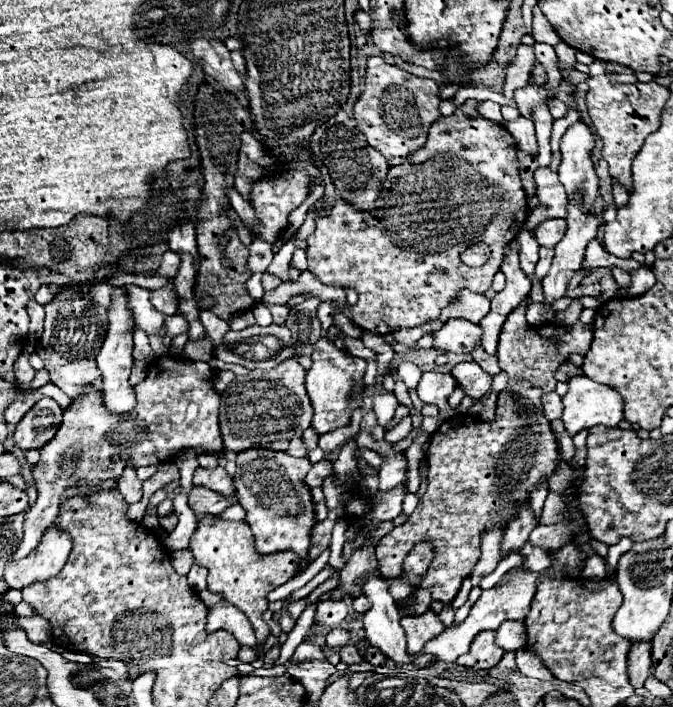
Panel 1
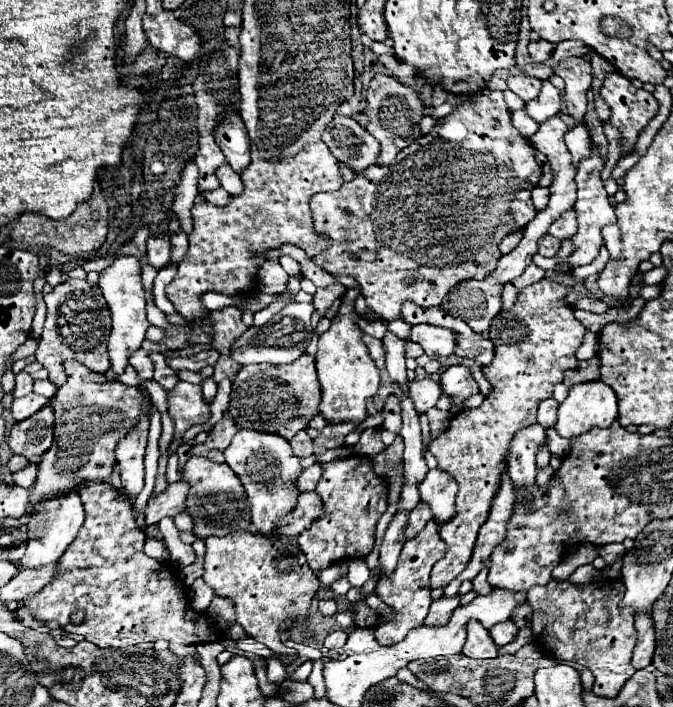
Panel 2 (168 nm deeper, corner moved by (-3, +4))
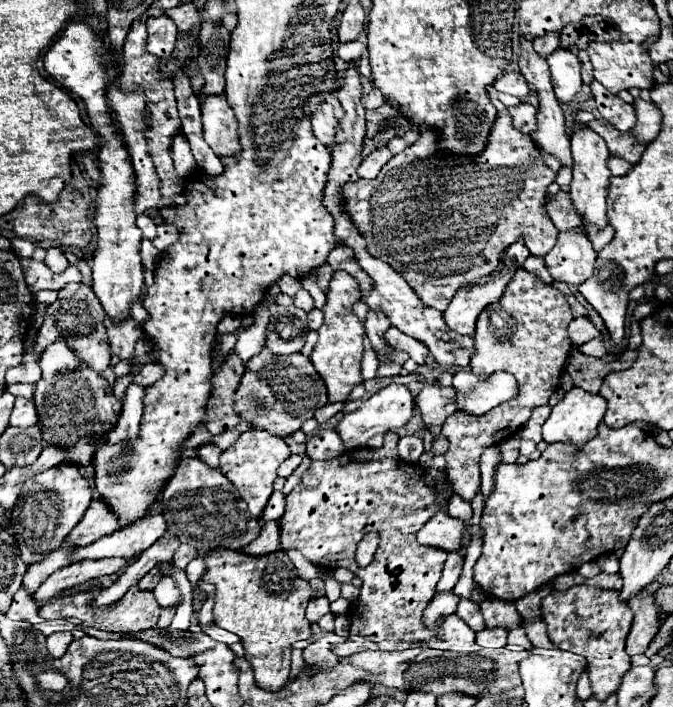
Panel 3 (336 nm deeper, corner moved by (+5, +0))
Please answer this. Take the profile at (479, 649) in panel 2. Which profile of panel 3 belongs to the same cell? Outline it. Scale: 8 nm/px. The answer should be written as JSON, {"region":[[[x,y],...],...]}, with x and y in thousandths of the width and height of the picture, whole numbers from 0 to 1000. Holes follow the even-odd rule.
{"region":[[[577,610],[571,615],[568,635],[529,635],[529,638],[514,638],[514,644],[505,644],[490,652],[464,652],[461,663],[449,672],[449,680],[428,700],[428,717],[416,731],[419,777],[422,779],[440,777],[461,796],[481,805],[514,802],[529,816],[538,819],[535,850],[523,853],[520,864],[526,867],[517,870],[520,901],[514,904],[514,909],[493,915],[493,921],[502,929],[520,929],[538,921],[603,918],[603,915],[612,915],[612,907],[630,907],[636,915],[672,918],[681,924],[707,924],[713,921],[713,912],[707,909],[707,895],[678,868],[660,876],[660,884],[654,887],[651,895],[642,895],[627,884],[624,870],[630,867],[636,850],[648,839],[645,833],[654,819],[666,782],[660,777],[624,771],[618,765],[618,754],[624,751],[624,745],[642,731],[642,726],[648,726],[648,709],[645,709],[642,692],[636,692],[630,683],[630,663],[621,655],[603,655],[591,646],[591,638],[588,638],[591,621],[594,618],[585,610]],[[550,751],[562,754],[565,771],[559,777],[553,796],[544,805],[535,805],[526,793],[529,771]]]}

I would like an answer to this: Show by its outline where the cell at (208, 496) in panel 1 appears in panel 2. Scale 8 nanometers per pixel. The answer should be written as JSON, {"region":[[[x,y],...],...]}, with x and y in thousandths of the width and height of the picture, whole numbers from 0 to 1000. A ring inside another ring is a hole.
{"region":[[[273,680],[253,683],[241,697],[226,700],[214,720],[217,745],[235,740],[241,731],[259,731],[264,726],[273,726],[276,700],[279,700],[279,686]]]}

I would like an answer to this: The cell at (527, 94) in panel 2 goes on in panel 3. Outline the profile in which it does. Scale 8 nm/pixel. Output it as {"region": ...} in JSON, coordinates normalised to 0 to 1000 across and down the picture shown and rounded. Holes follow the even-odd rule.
{"region":[[[746,103],[737,115],[734,115],[734,123],[746,132],[755,132],[755,134],[764,134],[770,140],[782,140],[785,132],[788,132],[788,123],[782,117],[782,112],[776,109],[776,103]]]}

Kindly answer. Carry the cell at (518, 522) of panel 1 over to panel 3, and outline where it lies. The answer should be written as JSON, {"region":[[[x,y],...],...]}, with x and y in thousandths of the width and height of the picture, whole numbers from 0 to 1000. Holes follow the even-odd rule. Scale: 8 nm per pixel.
{"region":[[[764,612],[764,615],[758,615],[755,621],[749,621],[743,629],[740,629],[740,635],[743,635],[743,641],[746,641],[746,655],[764,655],[767,649],[770,649],[770,632],[773,632],[773,615],[770,612]]]}

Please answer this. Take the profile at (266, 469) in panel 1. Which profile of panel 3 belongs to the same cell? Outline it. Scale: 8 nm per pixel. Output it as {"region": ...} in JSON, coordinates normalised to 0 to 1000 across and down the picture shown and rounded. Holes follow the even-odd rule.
{"region":[[[368,607],[357,612],[357,618],[327,644],[327,666],[351,686],[357,703],[366,709],[374,731],[386,734],[392,717],[398,714],[401,700],[407,697],[407,680],[413,678],[413,661],[422,649],[428,649],[431,632],[416,618],[404,618],[389,607]]]}

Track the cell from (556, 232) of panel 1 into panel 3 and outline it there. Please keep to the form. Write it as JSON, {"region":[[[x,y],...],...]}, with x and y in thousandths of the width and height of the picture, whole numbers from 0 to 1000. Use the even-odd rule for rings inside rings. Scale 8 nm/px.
{"region":[[[829,270],[823,279],[814,279],[811,296],[814,296],[814,307],[820,310],[820,315],[826,318],[829,327],[859,324],[865,318],[862,304],[856,301],[841,270]]]}

